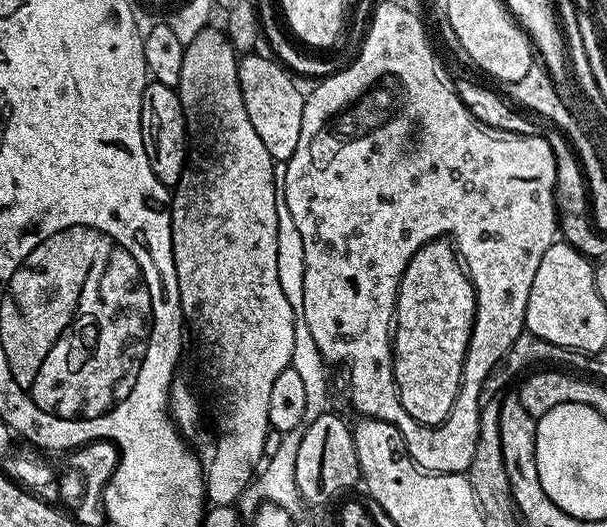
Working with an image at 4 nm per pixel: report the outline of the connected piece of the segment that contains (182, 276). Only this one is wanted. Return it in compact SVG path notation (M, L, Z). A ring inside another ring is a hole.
M215 26L205 27L194 41L190 41L184 49L182 57L182 77L180 78L180 100L189 116L197 115L200 119L208 119L212 126L212 152L208 160L201 165L200 171L189 170L183 180L176 184L170 195L172 209L172 252L174 253L174 269L178 273L178 293L180 307L184 311L187 326L196 334L200 347L204 350L204 363L208 366L208 375L212 378L212 387L220 398L220 440L216 443L216 452L212 455L212 464L206 467L206 499L209 504L231 507L243 495L248 484L252 482L265 458L263 446L269 431L270 393L274 390L274 381L282 369L292 362L294 353L294 313L290 309L290 301L286 301L286 293L282 293L282 285L278 282L278 209L274 201L274 160L266 153L266 145L258 137L254 125L246 117L246 105L242 101L242 89L238 81L238 52L223 30L215 31Z

